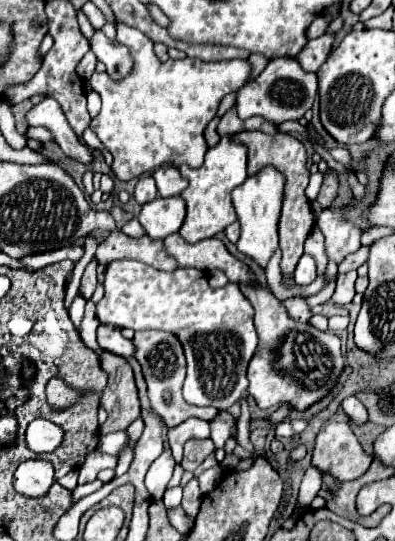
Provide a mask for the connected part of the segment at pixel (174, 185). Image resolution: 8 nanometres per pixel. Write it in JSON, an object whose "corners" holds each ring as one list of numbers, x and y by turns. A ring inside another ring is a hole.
{"corners":[[171,165,159,167,159,169,153,173,153,179,157,181,157,189,159,189,159,195,161,195,161,197,179,195,179,193,187,187,187,179,183,179,181,173,179,173,179,169,175,169,175,167,171,167]]}

